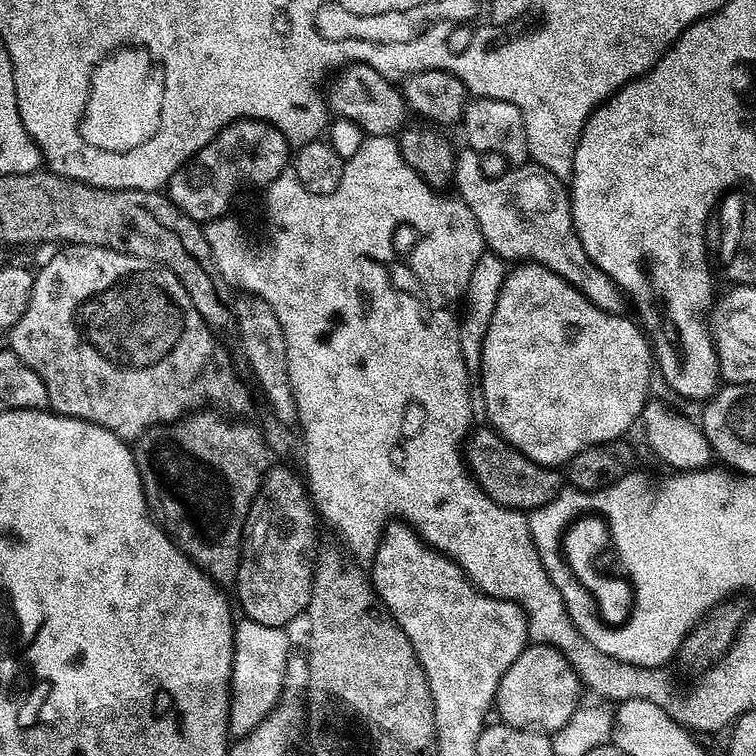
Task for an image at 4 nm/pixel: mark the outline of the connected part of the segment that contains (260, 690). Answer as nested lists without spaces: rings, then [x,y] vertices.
[[[247,618],[235,621],[234,658],[232,659],[232,693],[228,711],[228,731],[233,737],[249,736],[280,703],[285,695],[284,675],[290,649],[288,632],[283,628],[262,626]]]

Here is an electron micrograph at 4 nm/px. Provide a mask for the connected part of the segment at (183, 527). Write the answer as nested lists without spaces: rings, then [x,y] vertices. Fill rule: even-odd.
[[[197,410],[170,424],[158,424],[148,429],[134,444],[138,474],[152,519],[211,580],[221,586],[235,585],[248,512],[270,467],[268,445],[261,429],[244,423],[248,422],[229,418],[215,410]]]

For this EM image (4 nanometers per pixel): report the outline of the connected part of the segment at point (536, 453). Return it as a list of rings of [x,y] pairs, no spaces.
[[[520,262],[516,268],[505,275],[502,282],[502,290],[498,294],[498,306],[494,306],[494,318],[490,318],[490,326],[486,330],[486,338],[482,346],[482,358],[480,359],[480,392],[484,395],[484,412],[488,415],[487,423],[496,429],[510,446],[517,448],[522,455],[539,464],[549,466],[564,466],[574,459],[577,454],[587,448],[593,448],[595,444],[604,444],[608,440],[618,440],[625,435],[624,431],[641,419],[644,405],[650,400],[648,387],[654,380],[654,353],[652,345],[641,325],[635,319],[627,320],[624,314],[607,312],[594,306],[582,293],[571,285],[570,282],[559,277],[554,271],[545,265],[531,262]]]

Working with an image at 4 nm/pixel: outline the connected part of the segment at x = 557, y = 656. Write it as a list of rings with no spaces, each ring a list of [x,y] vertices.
[[[529,643],[514,658],[514,666],[502,674],[494,701],[494,712],[503,723],[515,728],[525,728],[535,732],[555,734],[562,730],[576,708],[582,704],[580,699],[582,685],[578,674],[570,666],[562,653],[545,644]]]

